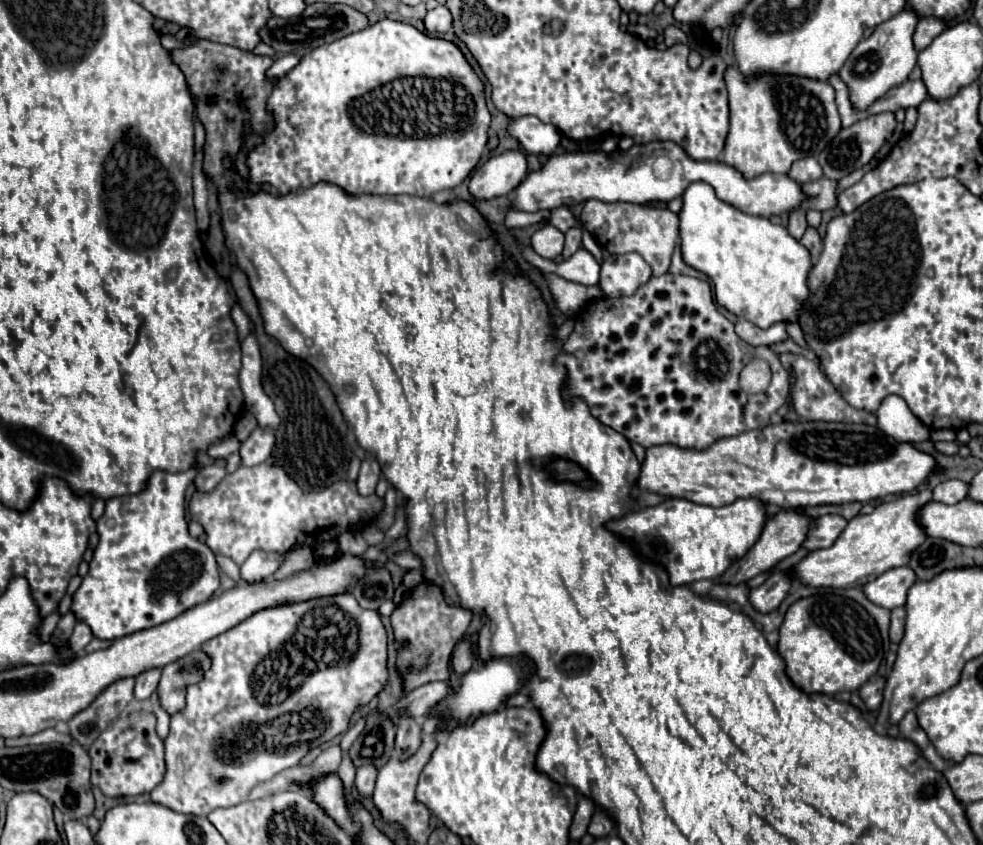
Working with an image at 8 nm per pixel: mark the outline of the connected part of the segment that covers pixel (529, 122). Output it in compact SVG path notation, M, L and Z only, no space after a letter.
M533 115L513 119L509 131L515 139L519 139L525 151L533 155L551 155L561 141L561 133L555 125L543 123L539 117Z

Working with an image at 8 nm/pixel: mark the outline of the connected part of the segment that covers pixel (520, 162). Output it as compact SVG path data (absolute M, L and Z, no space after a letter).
M505 151L483 163L471 177L469 191L477 199L509 195L527 177L527 159L521 151Z

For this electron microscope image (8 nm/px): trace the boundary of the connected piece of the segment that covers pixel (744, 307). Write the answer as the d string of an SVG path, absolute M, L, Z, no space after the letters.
M703 181L685 189L679 221L683 261L711 279L719 305L761 329L779 321L795 323L801 317L801 301L809 297L807 277L813 259L785 227L719 201L713 187Z

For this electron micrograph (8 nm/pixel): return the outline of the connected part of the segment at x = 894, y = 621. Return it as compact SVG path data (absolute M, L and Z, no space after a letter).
M897 607L891 611L891 641L899 643L903 639L905 629L905 607Z

